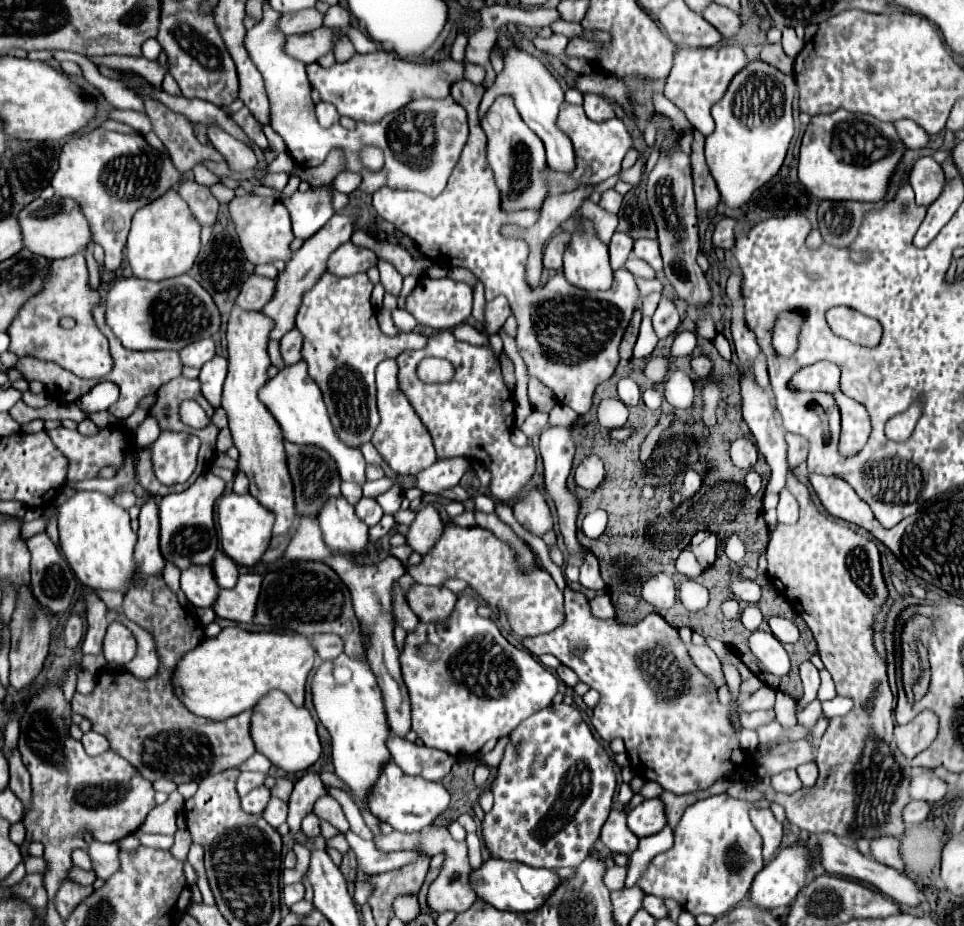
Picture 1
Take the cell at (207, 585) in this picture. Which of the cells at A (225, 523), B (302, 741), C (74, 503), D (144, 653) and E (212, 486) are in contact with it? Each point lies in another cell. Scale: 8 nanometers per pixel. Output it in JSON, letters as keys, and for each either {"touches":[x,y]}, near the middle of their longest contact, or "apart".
{"A":"apart","B":"apart","C":"apart","D":"apart","E":{"touches":[196,565]}}

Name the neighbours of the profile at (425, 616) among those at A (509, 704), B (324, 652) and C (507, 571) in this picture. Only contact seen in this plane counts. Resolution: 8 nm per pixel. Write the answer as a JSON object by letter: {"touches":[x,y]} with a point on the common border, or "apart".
{"A":{"touches":[440,624]},"B":"apart","C":{"touches":[429,585]}}

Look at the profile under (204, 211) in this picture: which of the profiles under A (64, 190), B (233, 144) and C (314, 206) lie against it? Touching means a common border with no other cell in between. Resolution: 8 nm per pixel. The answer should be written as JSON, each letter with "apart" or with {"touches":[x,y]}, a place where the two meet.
{"A":{"touches":[180,182]},"B":"apart","C":"apart"}

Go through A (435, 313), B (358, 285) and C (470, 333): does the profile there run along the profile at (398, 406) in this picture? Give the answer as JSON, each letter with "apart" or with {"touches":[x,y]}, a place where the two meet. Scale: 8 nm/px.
{"A":"apart","B":{"touches":[376,395]},"C":"apart"}

